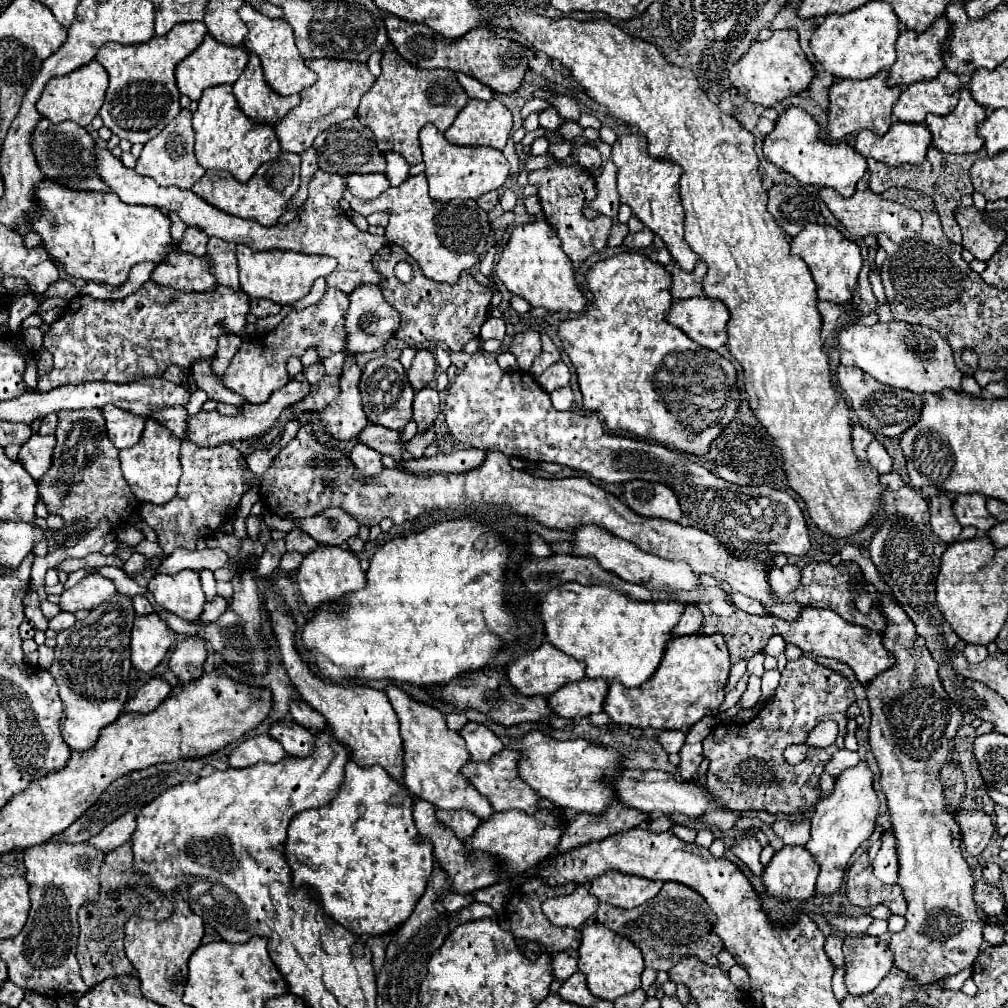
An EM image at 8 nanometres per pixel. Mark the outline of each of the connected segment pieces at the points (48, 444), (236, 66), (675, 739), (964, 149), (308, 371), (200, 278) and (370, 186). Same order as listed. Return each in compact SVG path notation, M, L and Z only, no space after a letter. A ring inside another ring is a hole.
M33 435L19 451L19 463L27 469L27 473L39 481L47 469L51 467L53 459L53 449L55 449L55 435L43 437L43 435Z
M205 35L203 43L189 55L185 57L177 69L175 69L175 77L177 77L177 87L183 95L187 95L191 101L197 101L203 93L203 89L207 87L215 87L215 85L233 85L239 75L245 71L245 65L249 61L249 55L245 53L243 47L227 47L219 41L215 41L211 35Z
M659 731L657 739L667 753L679 753L679 749L685 743L685 733L683 731Z
M961 89L957 107L945 115L927 115L925 123L933 135L933 145L943 153L975 153L983 147L983 139L977 135L977 125L987 117L985 107L981 107L969 93Z
M317 361L317 363L309 365L309 367L305 367L305 369L303 369L303 375L305 375L305 379L307 379L311 385L317 385L319 379L325 375L325 369L323 369L323 365Z
M171 251L171 255L155 267L151 281L191 293L211 293L215 289L215 277L211 275L211 267L207 267L207 259L197 259L195 255L183 255L179 251Z
M353 173L347 177L347 189L359 199L375 199L385 189L389 189L389 181L385 173L369 173L369 175Z

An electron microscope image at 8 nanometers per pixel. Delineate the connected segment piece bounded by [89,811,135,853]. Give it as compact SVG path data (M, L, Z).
M127 811L127 815L115 819L115 823L107 825L99 835L93 835L93 839L89 841L93 843L93 847L101 849L103 853L109 853L127 843L133 831L135 831L135 811Z

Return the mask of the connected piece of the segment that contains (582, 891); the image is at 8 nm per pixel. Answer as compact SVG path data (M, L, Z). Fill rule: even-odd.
M583 883L567 897L547 899L543 903L543 913L553 925L579 929L597 911L597 905L599 899L589 893L589 883Z

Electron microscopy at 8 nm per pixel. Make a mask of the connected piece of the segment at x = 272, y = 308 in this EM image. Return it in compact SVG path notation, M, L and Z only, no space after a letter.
M251 299L249 303L251 313L255 317L267 317L267 315L277 315L281 311L279 303L271 303L269 299Z

